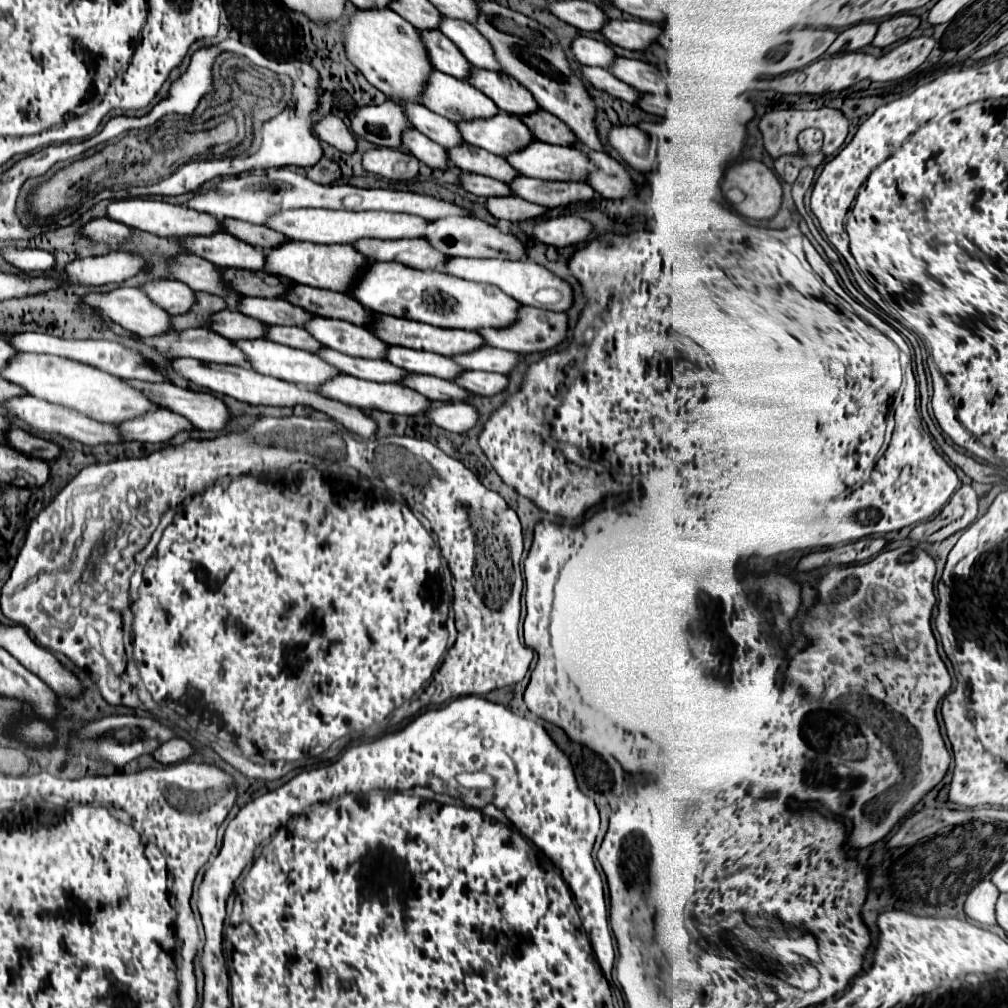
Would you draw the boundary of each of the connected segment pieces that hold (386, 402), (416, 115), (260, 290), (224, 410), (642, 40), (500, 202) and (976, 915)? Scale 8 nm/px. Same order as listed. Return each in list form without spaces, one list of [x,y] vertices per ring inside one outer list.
[[[341,374],[329,382],[325,382],[319,388],[321,394],[335,398],[343,404],[349,406],[357,406],[363,410],[381,410],[381,412],[391,412],[391,414],[405,414],[405,416],[415,416],[415,414],[423,414],[429,408],[429,398],[423,398],[423,394],[415,392],[415,390],[407,390],[407,386],[399,386],[399,384],[379,384],[379,382],[369,382],[369,380],[361,380],[349,374]]]
[[[391,98],[391,100],[397,102],[397,104],[403,104],[403,108],[405,108],[409,120],[413,122],[413,126],[419,132],[427,134],[431,140],[439,142],[443,148],[449,150],[449,148],[455,148],[455,146],[463,146],[465,144],[465,138],[461,136],[461,132],[459,132],[459,128],[457,128],[455,122],[451,122],[451,120],[447,120],[447,118],[431,112],[425,106],[405,104],[405,102],[397,100],[397,98]]]
[[[223,268],[223,276],[235,290],[245,296],[261,296],[261,298],[283,298],[289,288],[295,286],[293,280],[281,278],[277,274],[269,274],[265,270],[237,270],[237,268]]]
[[[125,380],[125,382],[145,390],[145,394],[153,402],[185,416],[201,430],[219,432],[225,430],[227,424],[231,422],[229,406],[211,392],[193,392],[189,388],[179,388],[173,384],[149,384],[141,380]]]
[[[611,20],[603,28],[603,36],[621,48],[643,52],[647,50],[657,38],[661,36],[663,28],[649,22],[635,22],[635,20]]]
[[[507,196],[507,198],[489,198],[487,208],[495,218],[505,218],[513,222],[523,222],[523,220],[537,220],[543,214],[549,212],[549,208],[527,202],[519,196]]]
[[[984,878],[975,885],[967,896],[965,914],[981,924],[995,924],[995,902],[999,898],[999,890],[989,878]]]

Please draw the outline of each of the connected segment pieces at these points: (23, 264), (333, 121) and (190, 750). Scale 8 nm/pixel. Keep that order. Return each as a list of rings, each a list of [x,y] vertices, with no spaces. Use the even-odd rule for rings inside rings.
[[[5,246],[3,258],[15,264],[21,272],[47,272],[53,270],[55,258],[45,252],[45,250],[31,250],[31,248],[15,248],[15,246]]]
[[[325,116],[321,122],[315,124],[315,132],[317,136],[335,146],[337,150],[341,152],[347,152],[347,154],[353,154],[357,152],[357,140],[355,140],[355,134],[349,130],[349,126],[337,118],[337,116]]]
[[[175,738],[175,740],[165,742],[159,750],[155,750],[153,752],[153,758],[157,762],[161,762],[161,764],[177,764],[177,762],[187,760],[193,754],[195,754],[195,748],[187,740]]]

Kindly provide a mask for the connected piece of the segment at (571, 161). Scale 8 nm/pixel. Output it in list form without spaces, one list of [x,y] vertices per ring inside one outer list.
[[[533,142],[525,150],[509,154],[507,160],[523,176],[541,180],[587,182],[593,170],[593,162],[581,150],[547,142]]]

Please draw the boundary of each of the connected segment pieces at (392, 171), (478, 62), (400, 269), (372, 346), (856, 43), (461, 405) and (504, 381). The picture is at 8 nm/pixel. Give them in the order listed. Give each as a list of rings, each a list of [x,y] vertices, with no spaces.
[[[377,148],[363,154],[363,168],[389,180],[413,180],[419,166],[421,162],[415,156],[395,148]]]
[[[443,18],[441,22],[441,32],[449,36],[459,50],[465,54],[465,58],[483,70],[495,70],[501,72],[503,66],[495,58],[495,50],[489,44],[489,40],[475,30],[475,26],[463,22],[463,20],[453,20],[453,18]]]
[[[375,262],[361,276],[361,282],[349,292],[355,300],[363,302],[373,312],[407,318],[437,328],[461,328],[461,330],[481,330],[481,328],[507,328],[517,322],[521,304],[509,298],[497,286],[469,282],[451,274],[437,270],[415,270],[399,262]]]
[[[313,318],[305,326],[319,338],[325,346],[339,350],[347,356],[357,356],[357,358],[373,358],[373,360],[383,360],[387,358],[387,348],[389,344],[379,340],[371,330],[363,326],[355,326],[345,320],[331,320],[331,318]]]
[[[861,22],[855,24],[847,30],[843,30],[837,40],[829,46],[829,54],[839,54],[839,52],[855,52],[861,50],[865,46],[869,46],[873,42],[877,34],[877,24],[875,22]]]
[[[449,402],[443,404],[441,408],[429,408],[425,412],[439,428],[447,430],[447,432],[469,432],[477,422],[479,422],[479,412],[473,404],[467,402]]]
[[[465,372],[459,378],[455,378],[455,382],[475,394],[481,396],[493,396],[503,392],[509,386],[509,376],[505,374],[491,374],[491,372]]]

